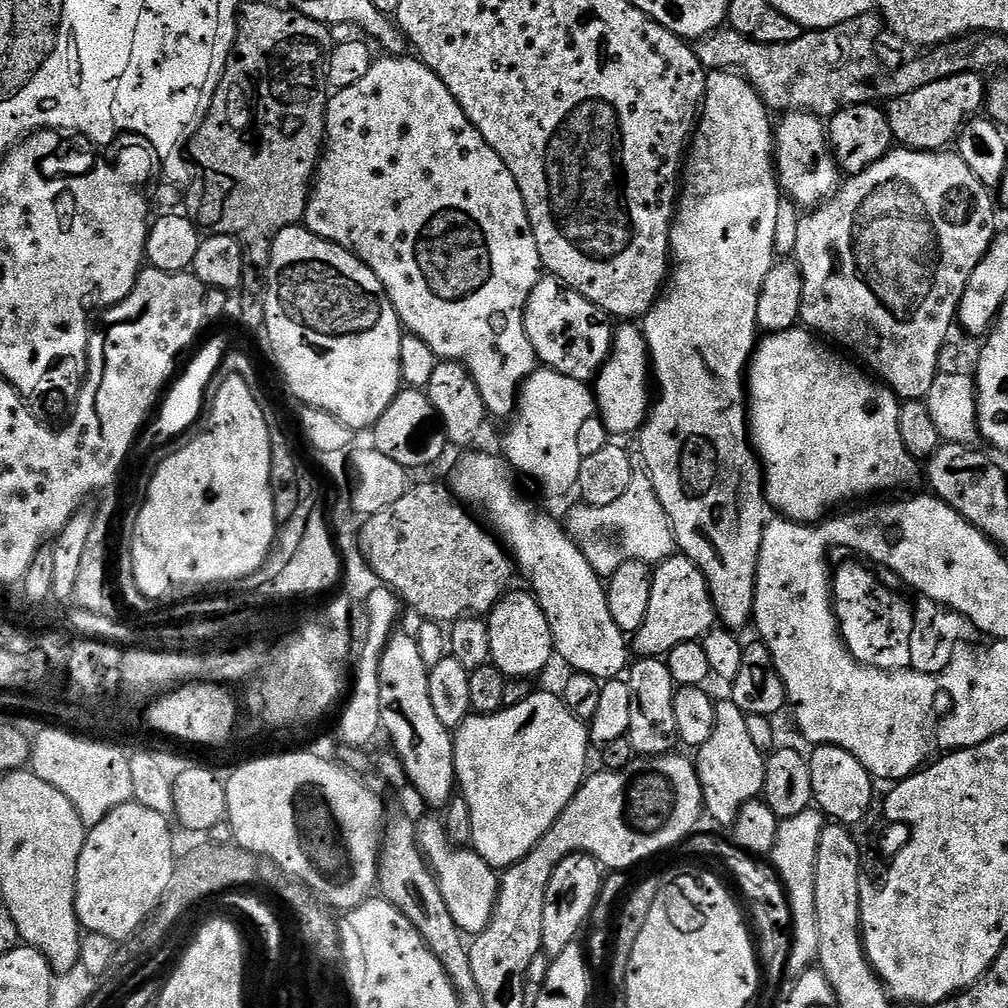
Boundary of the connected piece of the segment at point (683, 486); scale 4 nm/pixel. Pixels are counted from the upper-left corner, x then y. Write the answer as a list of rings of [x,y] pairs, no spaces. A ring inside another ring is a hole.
[[[708,72],[708,81],[704,91],[704,102],[700,109],[698,123],[690,141],[690,151],[682,168],[682,187],[678,192],[678,203],[674,213],[672,238],[670,241],[670,275],[656,303],[642,317],[644,341],[648,344],[648,359],[654,384],[660,387],[660,397],[651,401],[648,418],[638,433],[639,451],[646,458],[646,466],[650,478],[654,482],[654,490],[658,494],[658,502],[662,502],[662,510],[672,523],[676,535],[676,547],[687,556],[708,583],[712,601],[716,607],[719,623],[729,630],[739,630],[753,623],[754,598],[756,597],[756,571],[758,558],[762,550],[764,525],[769,523],[770,516],[766,511],[764,498],[764,469],[760,467],[760,459],[756,456],[750,439],[748,423],[748,402],[746,399],[746,373],[756,351],[758,343],[758,298],[762,294],[762,286],[766,282],[766,274],[770,274],[772,265],[777,259],[774,242],[774,226],[778,226],[778,206],[782,199],[782,189],[778,183],[776,161],[774,159],[774,120],[770,110],[762,102],[762,98],[754,90],[750,81],[744,79],[739,72]]]

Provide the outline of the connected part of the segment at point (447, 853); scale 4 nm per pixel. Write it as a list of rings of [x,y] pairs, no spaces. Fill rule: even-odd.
[[[439,819],[419,821],[416,824],[416,841],[428,867],[440,881],[442,898],[446,898],[446,910],[450,910],[450,918],[454,918],[460,931],[465,934],[484,932],[494,914],[500,893],[497,869],[490,867],[471,847],[452,844],[448,831]]]

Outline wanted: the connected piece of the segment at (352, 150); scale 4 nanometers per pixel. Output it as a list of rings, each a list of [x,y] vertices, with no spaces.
[[[388,54],[383,58],[385,60],[373,59],[370,70],[366,70],[364,77],[359,82],[354,82],[354,86],[346,86],[331,93],[328,101],[326,143],[316,169],[308,208],[304,211],[303,227],[318,238],[342,246],[347,252],[354,253],[366,266],[370,266],[370,270],[378,274],[401,325],[411,335],[422,338],[422,342],[426,342],[426,346],[430,346],[430,350],[434,350],[441,361],[455,360],[471,374],[489,417],[511,417],[516,410],[521,384],[538,367],[534,346],[530,346],[526,338],[524,311],[526,302],[542,275],[538,242],[534,242],[530,218],[526,214],[518,182],[514,182],[514,174],[510,174],[506,162],[498,158],[486,138],[482,138],[470,118],[466,118],[454,94],[446,90],[443,82],[421,60],[408,54]]]

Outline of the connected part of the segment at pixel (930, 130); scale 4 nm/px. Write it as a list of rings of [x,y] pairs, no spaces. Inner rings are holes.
[[[979,72],[958,74],[954,78],[944,78],[942,82],[932,82],[930,86],[922,86],[922,90],[914,90],[914,94],[897,96],[889,99],[886,104],[892,139],[897,145],[913,148],[919,152],[943,152],[957,143],[964,125],[977,115],[976,112],[986,104],[986,80]]]

